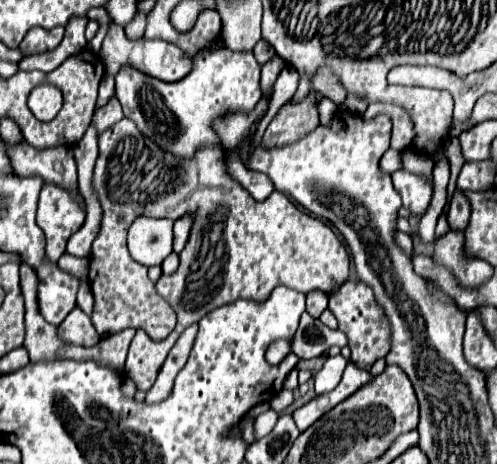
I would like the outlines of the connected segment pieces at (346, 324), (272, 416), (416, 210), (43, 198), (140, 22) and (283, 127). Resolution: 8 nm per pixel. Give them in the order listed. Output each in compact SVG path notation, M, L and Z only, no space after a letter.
M360 280L346 282L334 296L330 296L328 310L336 316L338 328L348 336L348 346L352 350L350 360L358 368L370 370L372 364L378 358L386 358L386 354L390 352L390 346L392 346L392 342L390 342L390 322L386 320L384 310L376 302L370 286L366 286Z
M268 410L268 412L260 414L260 416L256 418L256 424L254 424L256 438L262 438L262 436L266 436L268 432L272 432L272 428L274 428L276 420L278 420L278 414L276 414L274 410Z
M398 170L392 174L394 186L402 196L404 208L410 210L410 214L414 216L422 216L430 204L432 198L432 186L430 182L414 172L408 170Z
M44 184L38 202L38 226L46 234L46 256L56 262L64 250L68 238L84 224L86 210L78 204L76 196L62 186Z
M137 10L133 20L124 28L127 37L133 40L142 38L146 24L146 14Z
M308 94L300 102L284 104L264 132L264 146L286 146L310 134L318 120L318 100Z

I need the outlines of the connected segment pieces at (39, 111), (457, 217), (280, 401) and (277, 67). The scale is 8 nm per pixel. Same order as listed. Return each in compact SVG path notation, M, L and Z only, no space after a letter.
M42 82L32 88L28 108L40 122L50 122L62 108L62 92L50 82Z
M454 192L454 198L448 206L448 226L452 230L464 230L468 226L468 218L470 218L470 204L464 192Z
M282 390L282 392L280 392L280 394L270 402L270 406L272 406L276 412L282 412L286 406L292 404L292 400L294 400L292 390Z
M272 56L264 66L262 66L262 90L264 90L264 95L268 96L268 100L270 101L270 97L272 94L272 86L274 86L274 82L276 82L276 78L278 78L278 74L286 68L288 64L280 58L280 56Z

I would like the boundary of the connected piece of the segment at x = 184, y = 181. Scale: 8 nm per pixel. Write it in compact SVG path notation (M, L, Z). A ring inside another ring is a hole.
M124 118L100 134L94 188L104 216L90 256L88 278L94 294L90 318L100 338L126 328L140 328L126 360L126 376L134 380L138 390L148 392L152 388L178 336L214 308L238 298L264 302L272 288L276 288L276 276L280 276L280 284L296 292L310 294L320 290L326 296L348 280L350 256L332 228L298 210L280 192L272 192L268 200L256 202L228 174L226 154L216 144L200 146L190 160L178 158L162 150ZM142 214L173 221L186 214L192 216L188 244L180 253L180 266L174 274L160 276L156 288L148 278L148 268L136 264L124 244L128 226ZM191 266L196 266L196 276L188 276ZM196 280L204 280L204 286L196 286ZM204 290L208 290L205 305ZM146 334L162 342L152 342Z

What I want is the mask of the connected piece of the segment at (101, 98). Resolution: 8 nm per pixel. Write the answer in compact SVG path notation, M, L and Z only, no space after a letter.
M106 74L100 82L100 90L98 90L98 102L96 102L96 108L102 108L114 94L114 76Z

